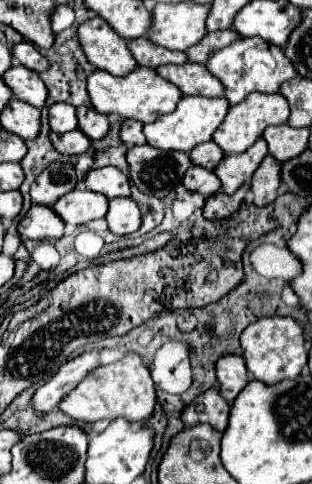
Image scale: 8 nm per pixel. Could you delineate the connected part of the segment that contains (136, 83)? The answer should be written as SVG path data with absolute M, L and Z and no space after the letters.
M138 66L128 76L112 76L106 70L96 70L88 78L88 94L92 106L102 114L118 114L120 118L134 118L140 122L154 122L158 116L176 110L176 104L182 98L182 92L168 80L164 80L154 68Z

